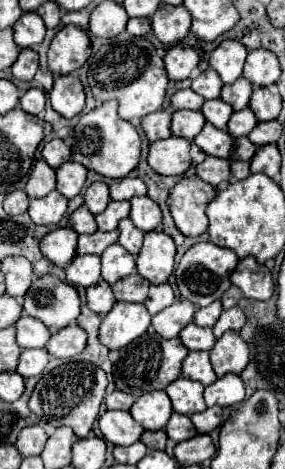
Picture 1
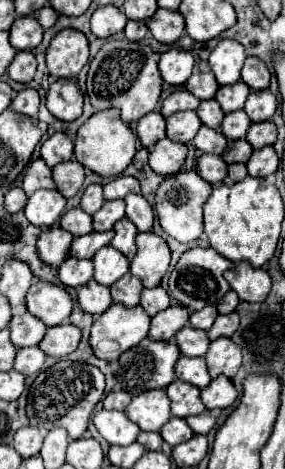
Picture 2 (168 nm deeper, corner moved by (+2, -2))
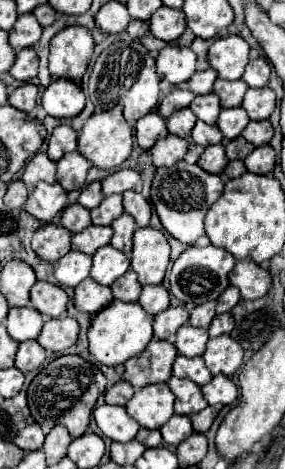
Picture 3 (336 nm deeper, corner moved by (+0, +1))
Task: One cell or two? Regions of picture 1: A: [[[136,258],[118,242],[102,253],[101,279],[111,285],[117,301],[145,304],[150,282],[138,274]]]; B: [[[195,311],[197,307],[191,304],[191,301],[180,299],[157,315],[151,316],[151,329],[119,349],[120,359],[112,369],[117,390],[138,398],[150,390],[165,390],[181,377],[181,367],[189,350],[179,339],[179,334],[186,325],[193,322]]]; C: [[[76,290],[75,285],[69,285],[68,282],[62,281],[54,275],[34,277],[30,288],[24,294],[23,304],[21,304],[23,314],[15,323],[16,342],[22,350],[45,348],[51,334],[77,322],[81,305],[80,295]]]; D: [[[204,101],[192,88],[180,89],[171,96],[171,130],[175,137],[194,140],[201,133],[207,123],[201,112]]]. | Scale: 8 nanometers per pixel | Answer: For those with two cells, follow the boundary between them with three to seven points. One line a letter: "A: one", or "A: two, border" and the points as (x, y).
A: two, border (135, 270), (129, 275), (118, 279), (111, 286)
B: two, border (151, 329), (154, 329), (165, 338), (178, 337)
C: two, border (23, 314), (25, 313), (37, 318), (51, 333)
D: two, border (200, 110), (183, 108), (172, 111)

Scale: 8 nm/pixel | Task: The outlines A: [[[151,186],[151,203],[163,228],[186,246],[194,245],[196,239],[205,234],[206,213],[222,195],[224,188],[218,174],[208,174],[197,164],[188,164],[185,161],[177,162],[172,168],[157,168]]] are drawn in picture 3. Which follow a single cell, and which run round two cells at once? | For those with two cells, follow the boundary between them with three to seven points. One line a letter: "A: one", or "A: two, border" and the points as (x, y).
A: one

